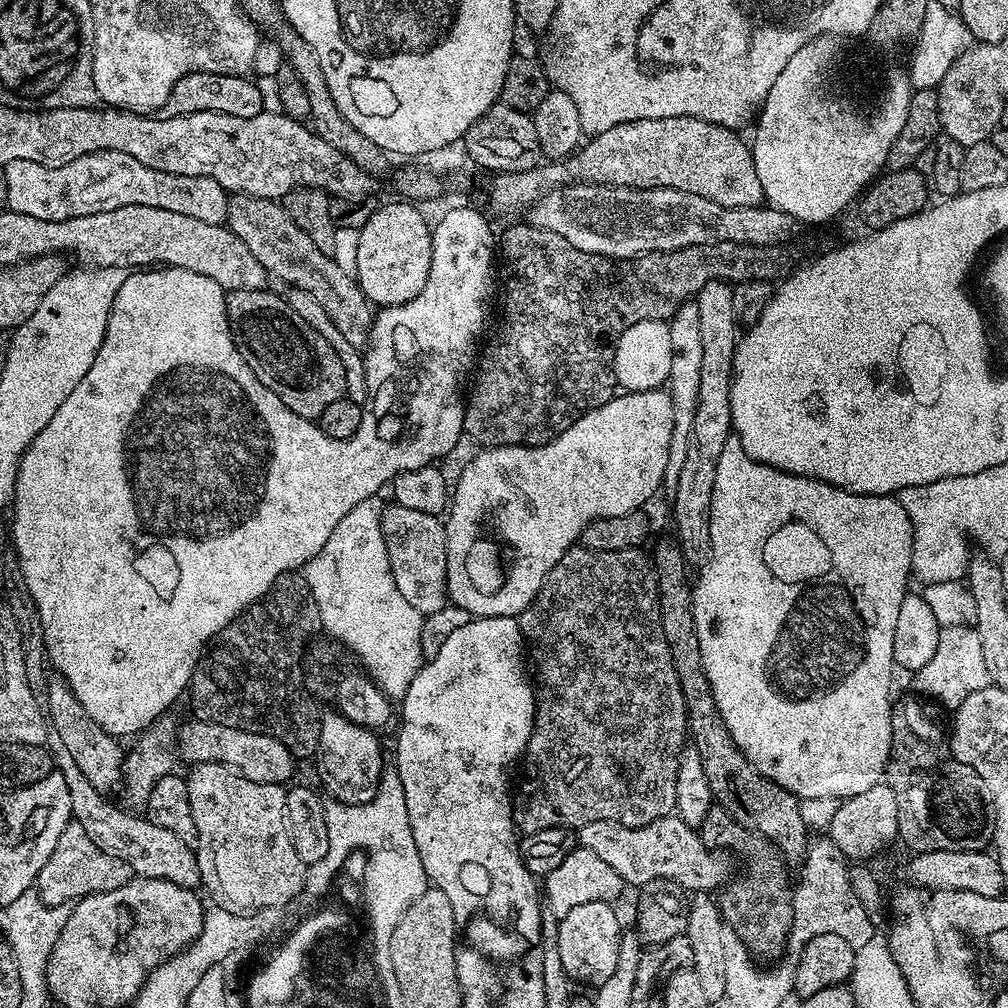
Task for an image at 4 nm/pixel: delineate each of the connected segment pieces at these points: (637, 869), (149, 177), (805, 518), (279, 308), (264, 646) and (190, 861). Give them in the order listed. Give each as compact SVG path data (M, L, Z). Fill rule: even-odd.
M673 814L663 816L646 826L631 828L613 820L586 822L578 829L579 847L590 850L607 862L622 877L625 885L639 886L654 878L670 878L678 882L689 893L708 894L728 883L729 853L707 848L700 840L700 833L685 820Z
M114 150L91 152L57 168L43 168L38 162L25 160L15 160L3 167L6 170L8 208L18 214L30 214L30 218L69 220L95 212L118 210L118 206L158 206L158 210L174 210L174 214L187 214L190 218L199 218L201 222L211 224L224 224L228 218L230 193L221 184L214 182L214 178L154 170L138 162L138 158L130 158L130 154L122 154Z
M730 438L726 446L722 446L722 454L718 457L718 471L714 473L714 494L710 498L710 546L712 552L708 555L708 561L699 569L700 577L695 577L692 589L692 609L694 610L694 626L698 630L698 646L702 650L702 666L706 670L706 678L710 682L710 690L714 694L714 702L718 706L718 715L726 726L730 738L742 750L742 754L766 778L778 782L786 790L790 790L800 800L806 798L830 798L833 802L839 802L854 794L863 794L870 790L870 786L881 783L888 766L888 755L892 749L892 672L894 673L894 626L898 626L898 609L901 608L905 596L909 595L908 580L912 576L912 523L910 514L902 510L899 499L895 495L890 496L863 496L842 490L838 486L830 486L821 480L811 480L805 476L795 476L789 472L779 472L768 464L760 464L741 446L739 440Z
M264 288L234 290L225 295L232 337L258 382L274 390L294 414L315 421L330 402L345 399L346 370L342 358L338 358L334 346L330 346L302 314L290 310L283 295L275 296L268 291Z
M288 580L268 604L260 604L240 624L232 624L220 636L220 644L211 648L212 656L199 663L196 688L190 693L191 715L198 720L278 738L297 758L315 757L322 708L313 696L304 696L296 660L300 660L304 636L308 632L319 633L321 628L318 609L312 604L312 596L308 596L308 588L304 588L304 580Z
M53 730L49 731L46 747L53 756L53 765L59 777L69 787L72 817L75 823L82 826L99 849L130 866L133 875L141 879L158 878L174 882L175 885L183 888L193 890L198 888L197 885L204 872L195 849L187 841L178 838L170 830L163 830L147 817L134 816L106 801L108 799L86 778L86 774L83 774L75 759L71 757L70 750L63 745L62 738L59 738Z

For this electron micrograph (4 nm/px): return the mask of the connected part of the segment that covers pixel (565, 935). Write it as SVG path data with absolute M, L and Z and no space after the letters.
M607 900L598 902L582 902L582 906L574 906L570 914L559 917L558 949L566 974L577 985L592 984L599 986L614 974L614 966L618 966L618 946L622 935L620 916L612 909Z

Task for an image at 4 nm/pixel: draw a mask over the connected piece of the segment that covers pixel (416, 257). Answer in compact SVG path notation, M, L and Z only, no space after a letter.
M404 202L408 204L384 204L381 203L377 207L374 214L370 214L370 222L366 222L360 227L360 237L358 238L358 270L355 277L360 289L366 294L366 298L373 305L383 306L386 308L393 308L395 304L405 304L410 302L410 298L414 298L422 290L422 286L426 286L426 278L430 274L430 262L432 261L432 228L430 227L430 220L423 216L418 209L412 205L412 202Z

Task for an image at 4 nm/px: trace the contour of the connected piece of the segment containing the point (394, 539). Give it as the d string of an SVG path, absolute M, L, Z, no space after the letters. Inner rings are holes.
M397 503L385 507L384 541L386 542L386 554L390 558L390 570L394 574L394 586L398 586L398 594L402 594L402 598L406 598L406 602L410 602L410 606L414 606L414 610L418 610L421 616L425 618L431 618L435 612L443 610L444 604L449 603L448 583L446 582L446 558L448 552L446 550L446 536L441 528L442 520L439 515L431 516L419 510L407 509L406 506ZM412 528L417 528L420 532L436 532L440 528L440 532L426 537L424 548L418 549L412 556Z

